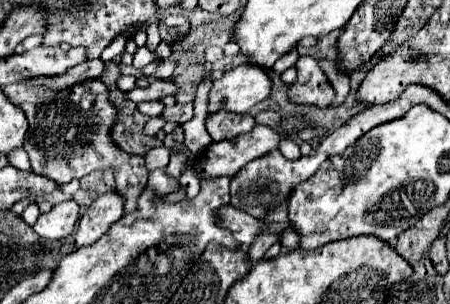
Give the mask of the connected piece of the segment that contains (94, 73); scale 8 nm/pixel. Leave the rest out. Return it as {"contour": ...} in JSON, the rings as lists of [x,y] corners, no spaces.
{"contour":[[[91,59],[91,61],[83,61],[81,65],[73,67],[71,71],[51,77],[51,79],[41,79],[41,83],[45,83],[51,89],[63,89],[63,87],[71,87],[75,83],[81,83],[85,79],[91,77],[99,77],[105,71],[105,61],[103,59]]]}

